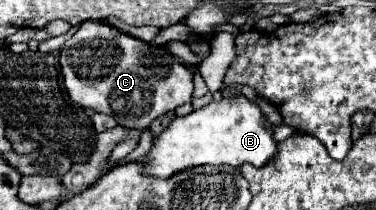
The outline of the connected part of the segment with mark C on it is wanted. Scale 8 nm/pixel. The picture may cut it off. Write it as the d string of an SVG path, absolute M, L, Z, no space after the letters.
M83 22L61 48L61 70L69 98L83 108L109 114L125 128L147 128L155 118L191 102L193 72L165 46L147 44L105 22Z

